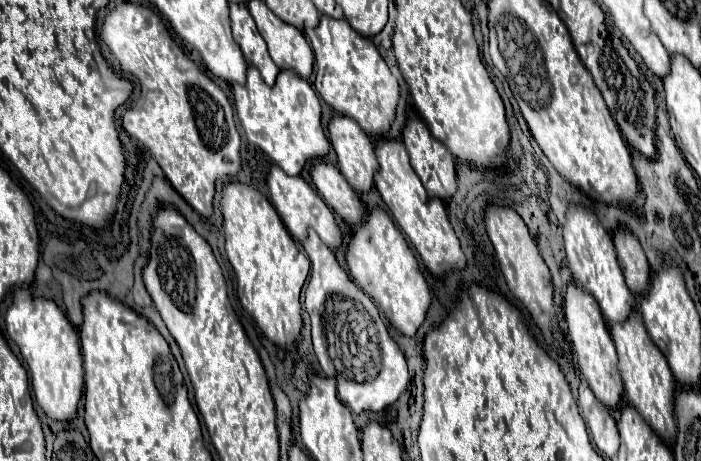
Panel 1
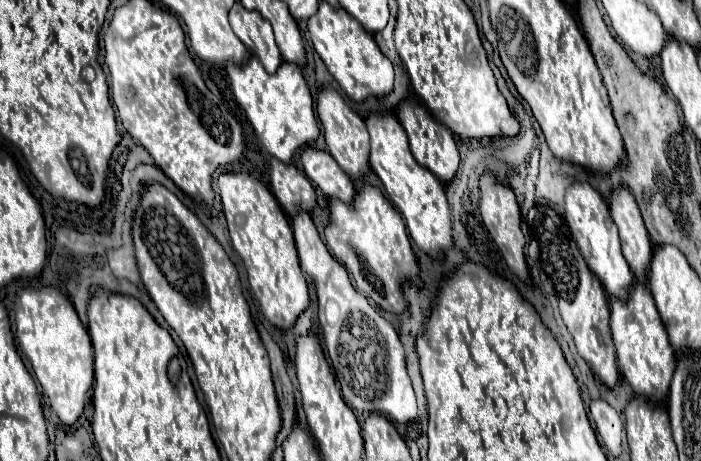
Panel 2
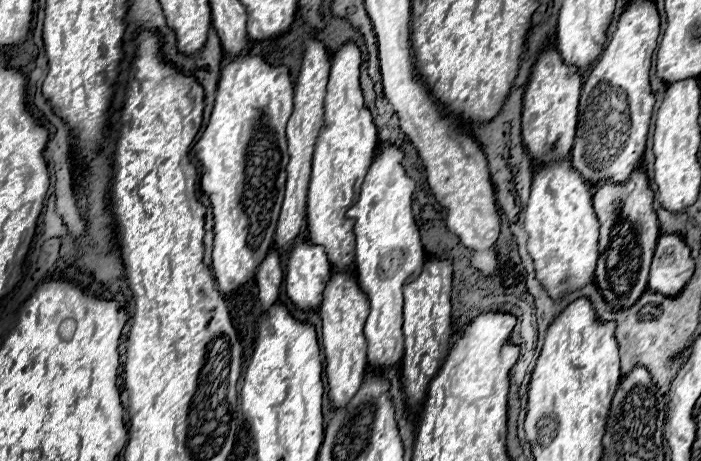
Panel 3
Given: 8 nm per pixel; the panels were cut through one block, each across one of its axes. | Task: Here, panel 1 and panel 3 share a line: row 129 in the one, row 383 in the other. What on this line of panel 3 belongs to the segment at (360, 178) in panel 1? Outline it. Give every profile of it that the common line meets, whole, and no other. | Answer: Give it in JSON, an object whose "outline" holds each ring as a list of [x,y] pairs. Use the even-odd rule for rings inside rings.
{"outline":[[[332,272],[330,280],[322,292],[322,304],[318,310],[322,318],[322,348],[326,356],[326,378],[328,394],[334,408],[340,408],[352,400],[358,392],[360,382],[366,370],[366,338],[364,338],[364,320],[368,318],[368,298],[360,292],[356,278],[348,272]],[[348,280],[348,290],[346,290]]]}

